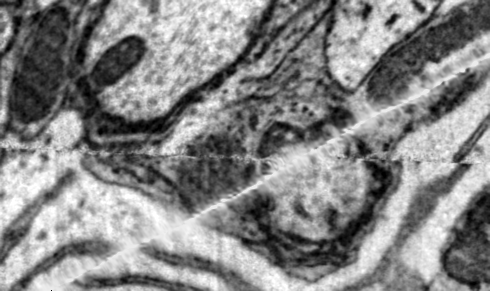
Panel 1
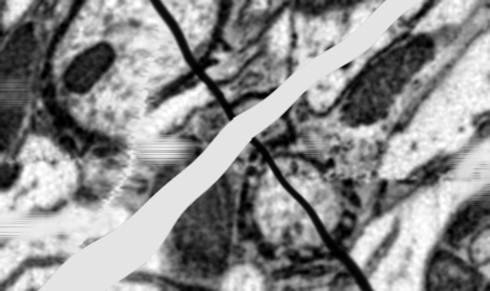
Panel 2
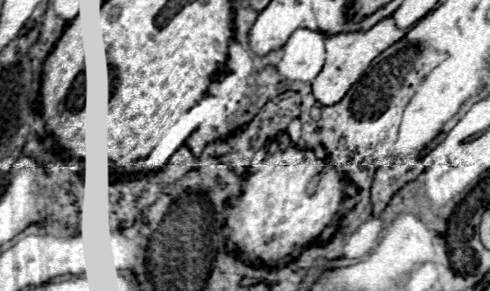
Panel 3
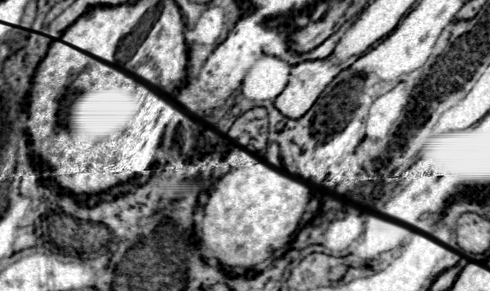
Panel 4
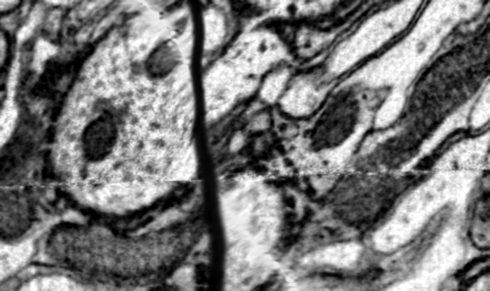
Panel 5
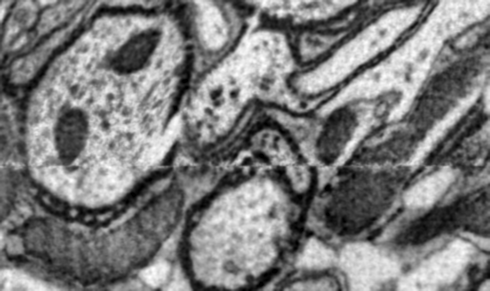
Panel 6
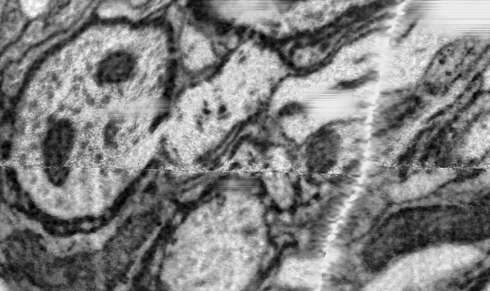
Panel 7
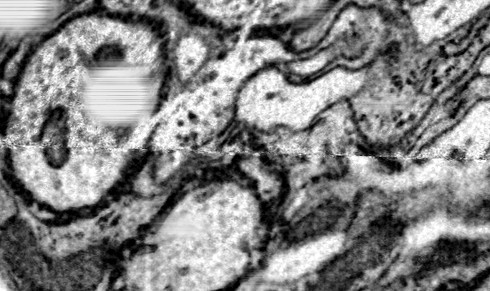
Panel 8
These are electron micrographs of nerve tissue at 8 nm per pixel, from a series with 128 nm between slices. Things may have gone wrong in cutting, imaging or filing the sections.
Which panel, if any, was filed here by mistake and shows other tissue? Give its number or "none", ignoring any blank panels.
none

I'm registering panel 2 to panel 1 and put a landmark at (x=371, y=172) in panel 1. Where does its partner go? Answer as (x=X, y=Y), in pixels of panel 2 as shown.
(x=355, y=192)

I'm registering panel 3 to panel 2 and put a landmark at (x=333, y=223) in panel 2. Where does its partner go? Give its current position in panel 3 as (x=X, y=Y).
(x=342, y=209)

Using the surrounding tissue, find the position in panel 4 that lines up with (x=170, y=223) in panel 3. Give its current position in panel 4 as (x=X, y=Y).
(x=149, y=227)

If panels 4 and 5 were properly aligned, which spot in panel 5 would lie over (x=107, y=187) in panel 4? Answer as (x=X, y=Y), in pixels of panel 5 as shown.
(x=142, y=196)

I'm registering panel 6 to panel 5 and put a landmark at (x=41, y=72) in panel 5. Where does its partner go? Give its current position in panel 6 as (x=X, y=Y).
(x=22, y=53)

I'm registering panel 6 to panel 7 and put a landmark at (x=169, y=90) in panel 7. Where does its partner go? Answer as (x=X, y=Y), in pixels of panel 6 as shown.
(x=176, y=86)

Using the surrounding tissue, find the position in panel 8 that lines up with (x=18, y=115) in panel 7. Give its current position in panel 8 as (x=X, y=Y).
(x=20, y=94)

